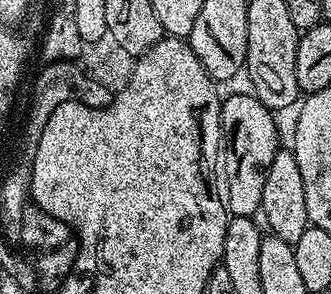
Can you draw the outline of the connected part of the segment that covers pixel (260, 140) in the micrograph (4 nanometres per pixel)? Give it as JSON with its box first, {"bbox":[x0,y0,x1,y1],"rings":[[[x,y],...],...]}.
{"bbox":[220,91,281,217],"rings":[[[247,91],[223,97],[220,106],[222,137],[222,188],[224,203],[232,216],[255,217],[260,212],[262,189],[274,154],[281,151],[280,132],[276,129],[273,109]]]}

